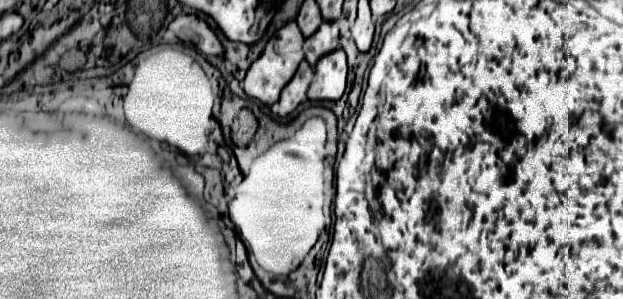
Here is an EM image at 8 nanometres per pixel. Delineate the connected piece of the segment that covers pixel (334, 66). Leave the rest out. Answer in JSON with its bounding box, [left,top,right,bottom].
[307,49,347,101]

